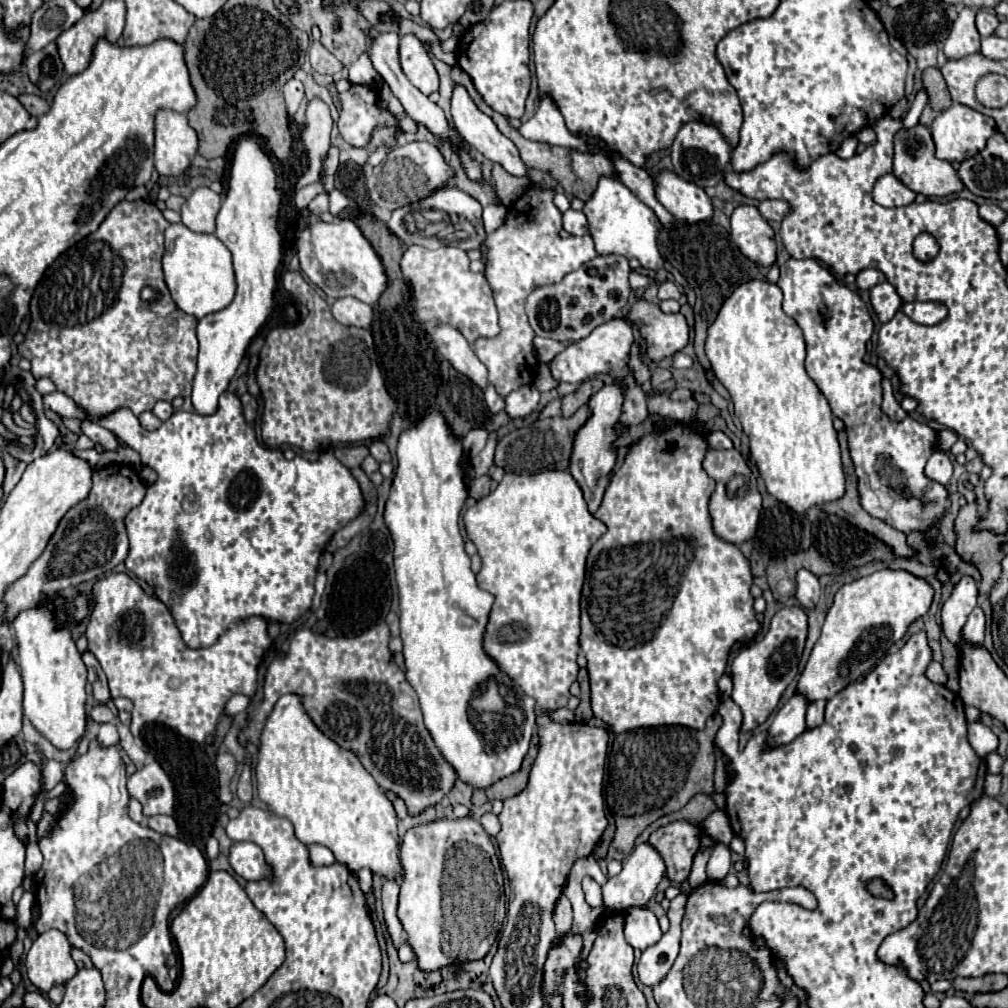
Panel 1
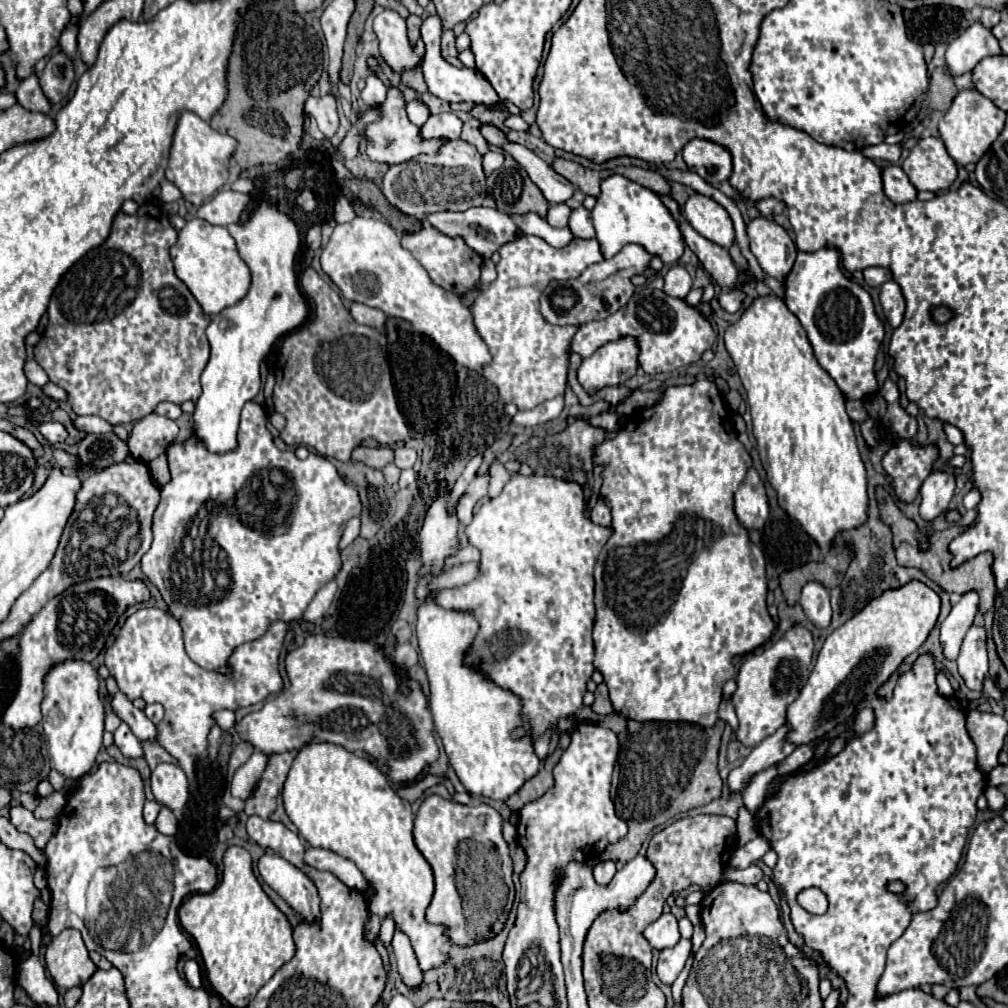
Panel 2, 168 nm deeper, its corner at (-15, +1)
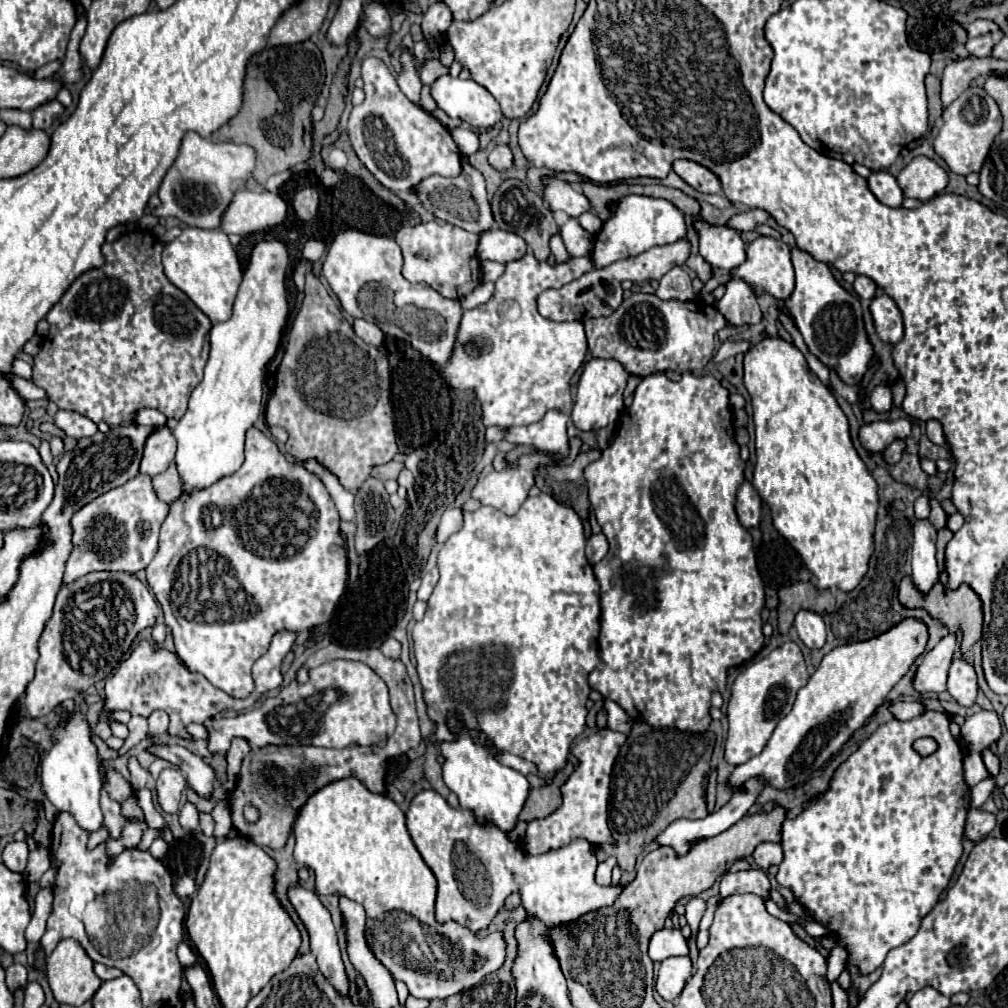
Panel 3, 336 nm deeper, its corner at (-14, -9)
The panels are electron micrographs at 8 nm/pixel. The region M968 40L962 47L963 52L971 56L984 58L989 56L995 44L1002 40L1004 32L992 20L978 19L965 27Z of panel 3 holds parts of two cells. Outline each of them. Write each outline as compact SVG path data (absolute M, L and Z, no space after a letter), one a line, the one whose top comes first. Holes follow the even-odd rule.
M978 19L974 20L972 24L968 24L965 29L968 38L975 38L977 36L986 35L989 32L995 32L998 30L998 24L995 24L992 20Z
M998 29L995 32L989 32L986 35L969 38L967 42L965 42L964 47L962 47L962 50L971 56L984 58L991 54L992 48L995 44L998 44L999 40L1002 40L1003 36L1004 32L1001 29Z

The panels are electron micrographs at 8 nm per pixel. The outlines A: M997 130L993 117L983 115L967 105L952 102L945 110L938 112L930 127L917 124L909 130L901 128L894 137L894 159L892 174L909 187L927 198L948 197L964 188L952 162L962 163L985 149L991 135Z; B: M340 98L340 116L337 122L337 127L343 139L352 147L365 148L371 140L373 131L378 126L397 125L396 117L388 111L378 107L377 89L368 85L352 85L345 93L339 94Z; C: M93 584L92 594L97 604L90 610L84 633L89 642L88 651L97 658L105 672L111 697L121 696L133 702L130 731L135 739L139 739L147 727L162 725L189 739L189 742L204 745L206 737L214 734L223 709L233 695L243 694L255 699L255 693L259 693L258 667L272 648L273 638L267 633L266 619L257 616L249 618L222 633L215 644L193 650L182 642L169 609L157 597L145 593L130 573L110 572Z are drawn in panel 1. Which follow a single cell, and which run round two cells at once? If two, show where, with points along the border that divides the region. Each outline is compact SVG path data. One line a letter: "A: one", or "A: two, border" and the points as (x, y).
A: two, border (928, 127), (934, 143), (934, 154), (938, 158), (947, 160), (950, 163)
B: one
C: one

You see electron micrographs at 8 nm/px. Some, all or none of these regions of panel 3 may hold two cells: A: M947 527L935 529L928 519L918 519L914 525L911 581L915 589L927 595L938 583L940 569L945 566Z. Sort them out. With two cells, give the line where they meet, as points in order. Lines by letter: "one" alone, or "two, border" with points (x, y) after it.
A: two, border (938, 531), (935, 538), (935, 559), (941, 567)

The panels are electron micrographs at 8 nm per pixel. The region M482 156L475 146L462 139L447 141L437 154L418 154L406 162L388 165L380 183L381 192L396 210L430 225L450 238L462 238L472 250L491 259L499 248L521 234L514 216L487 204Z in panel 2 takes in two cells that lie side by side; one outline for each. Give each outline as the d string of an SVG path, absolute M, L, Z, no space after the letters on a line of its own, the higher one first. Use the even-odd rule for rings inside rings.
M458 138L440 146L437 154L422 153L406 162L388 165L388 172L379 185L390 205L415 220L443 210L462 212L488 202L481 161L482 156L475 146Z
M485 204L478 207L468 208L462 212L452 212L451 210L443 210L436 213L426 214L421 217L421 225L430 225L435 227L435 230L442 232L442 234L450 238L462 238L464 243L467 243L472 250L482 256L482 259L491 259L494 253L499 248L515 240L521 234L520 228L515 223L514 216L498 211L495 206Z

